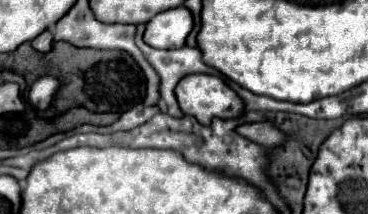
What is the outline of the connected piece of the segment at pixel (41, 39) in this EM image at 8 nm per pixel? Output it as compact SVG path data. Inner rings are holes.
M46 29L46 31L42 31L38 37L34 37L34 39L32 39L32 47L34 47L36 51L40 51L40 53L48 53L48 51L52 49L52 31Z

